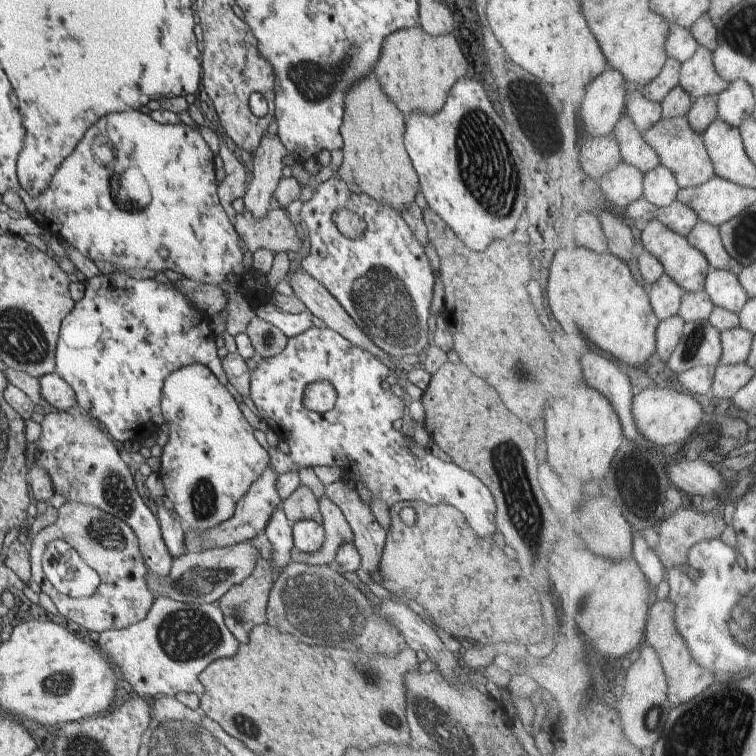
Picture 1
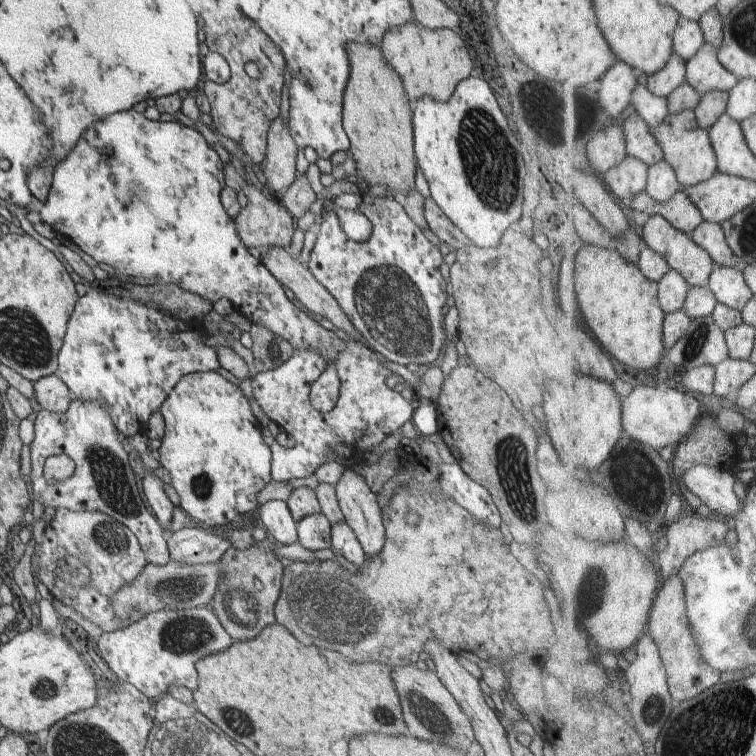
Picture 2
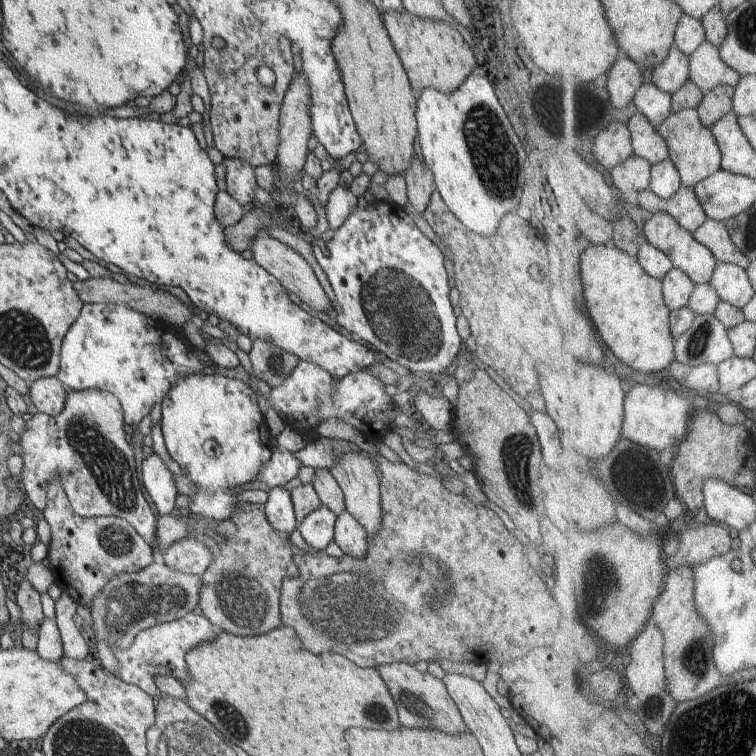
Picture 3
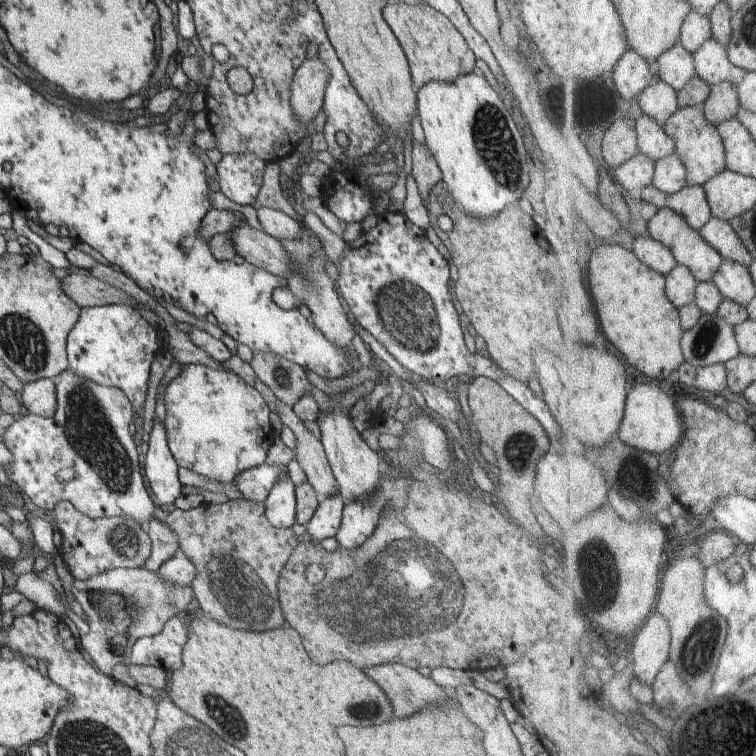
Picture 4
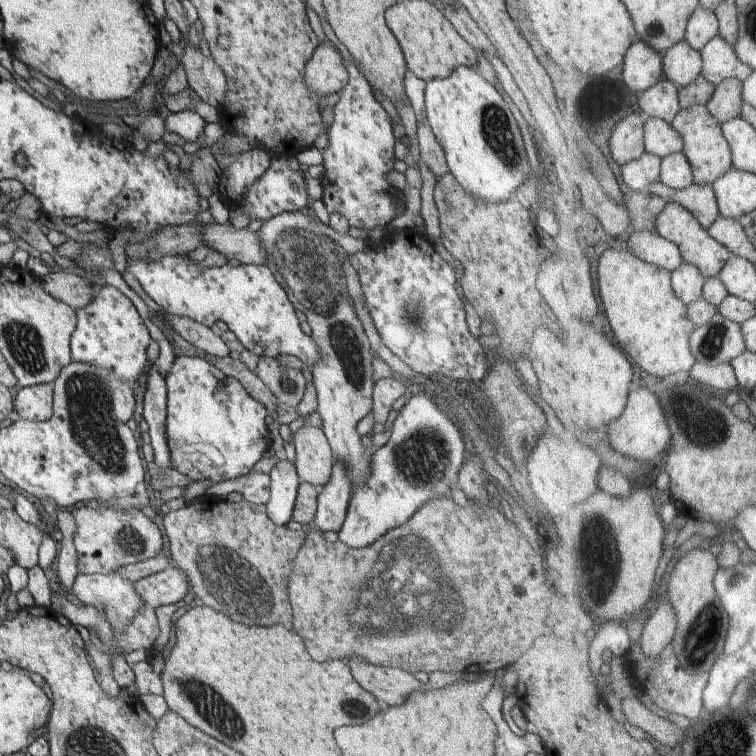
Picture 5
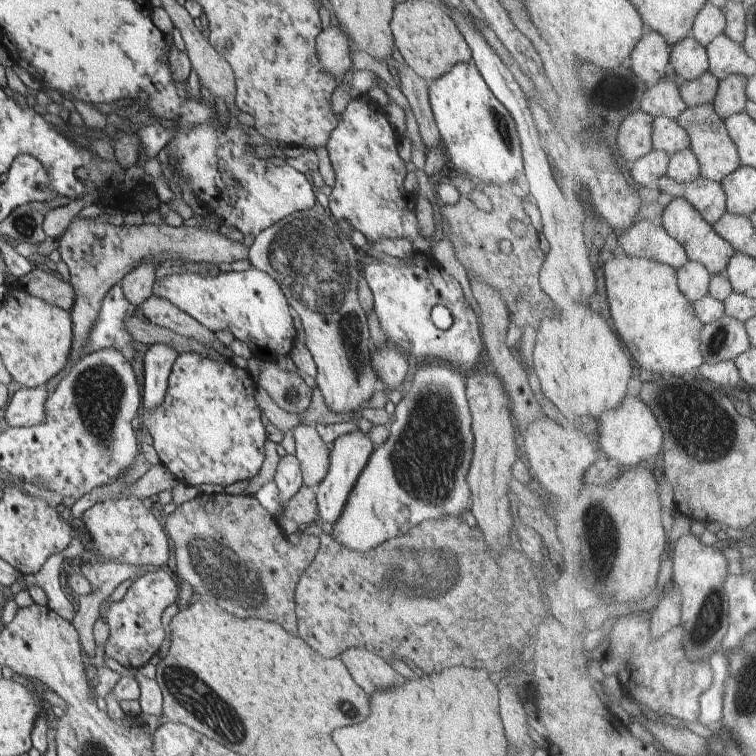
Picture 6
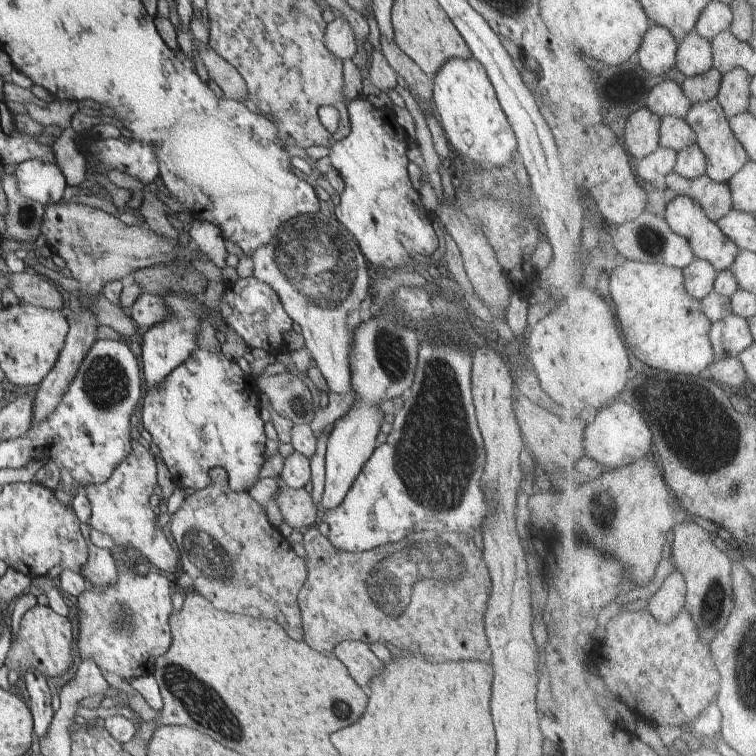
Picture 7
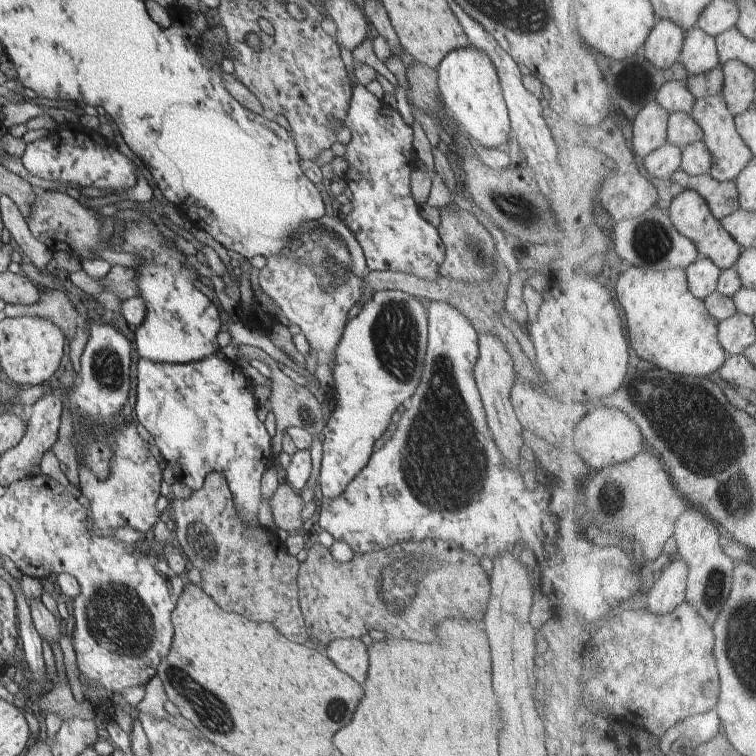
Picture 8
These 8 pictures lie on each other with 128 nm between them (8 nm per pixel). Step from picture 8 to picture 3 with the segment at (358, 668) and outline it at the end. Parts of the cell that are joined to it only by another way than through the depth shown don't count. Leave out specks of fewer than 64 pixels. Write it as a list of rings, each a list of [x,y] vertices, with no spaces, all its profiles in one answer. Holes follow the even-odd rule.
[[[388,663],[374,668],[386,683],[399,714],[400,722],[410,728],[440,729],[447,733],[463,733],[468,731],[460,711],[452,697],[448,694],[443,679],[437,679],[426,671],[418,671],[408,663]]]

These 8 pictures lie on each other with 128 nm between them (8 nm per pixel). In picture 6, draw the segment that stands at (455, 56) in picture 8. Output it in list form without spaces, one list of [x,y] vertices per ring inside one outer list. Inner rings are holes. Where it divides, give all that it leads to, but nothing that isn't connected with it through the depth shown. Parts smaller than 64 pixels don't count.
[[[473,62],[456,64],[447,74],[429,82],[428,86],[429,102],[442,140],[442,149],[455,167],[476,182],[504,187],[516,182],[514,178],[522,174],[522,154],[520,154],[520,142],[518,142],[514,120],[491,92],[475,64]]]

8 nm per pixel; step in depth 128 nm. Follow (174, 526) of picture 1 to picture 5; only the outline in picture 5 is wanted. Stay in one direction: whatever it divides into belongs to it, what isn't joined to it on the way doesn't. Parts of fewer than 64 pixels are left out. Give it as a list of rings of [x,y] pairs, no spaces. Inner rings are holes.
[[[152,366],[148,374],[148,386],[144,394],[144,408],[142,414],[150,427],[149,433],[154,450],[154,464],[162,470],[172,467],[170,450],[166,444],[167,422],[167,386],[164,376],[158,372],[156,366]]]

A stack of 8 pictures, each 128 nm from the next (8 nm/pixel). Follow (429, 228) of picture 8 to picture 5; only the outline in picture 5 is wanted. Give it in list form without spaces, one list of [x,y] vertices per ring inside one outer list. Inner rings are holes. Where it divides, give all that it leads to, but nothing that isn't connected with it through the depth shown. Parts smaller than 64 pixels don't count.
[[[342,58],[342,60],[344,60],[344,66],[346,66],[346,72],[348,72],[348,82],[346,82],[346,86],[342,86],[342,89],[337,91],[339,99],[333,108],[334,122],[332,122],[332,126],[328,130],[328,147],[323,151],[323,164],[326,172],[323,174],[324,191],[321,200],[330,215],[341,214],[347,219],[351,227],[369,231],[381,226],[384,231],[388,232],[390,222],[396,216],[401,215],[397,214],[399,204],[395,195],[396,190],[386,179],[388,172],[393,169],[393,162],[396,160],[394,157],[396,138],[393,133],[392,120],[386,110],[382,108],[380,102],[376,100],[370,84],[360,74],[358,67],[345,58]]]

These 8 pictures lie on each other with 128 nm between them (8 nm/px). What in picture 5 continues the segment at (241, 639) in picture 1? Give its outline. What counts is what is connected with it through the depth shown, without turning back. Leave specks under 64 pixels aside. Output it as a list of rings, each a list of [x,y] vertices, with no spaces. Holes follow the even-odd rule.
[[[202,495],[186,508],[160,515],[159,525],[170,540],[172,560],[190,578],[190,586],[206,606],[226,614],[236,623],[248,626],[284,624],[292,628],[292,610],[288,598],[287,577],[292,574],[294,560],[306,539],[306,531],[278,526],[268,518],[266,507],[242,499],[229,502],[221,497]]]

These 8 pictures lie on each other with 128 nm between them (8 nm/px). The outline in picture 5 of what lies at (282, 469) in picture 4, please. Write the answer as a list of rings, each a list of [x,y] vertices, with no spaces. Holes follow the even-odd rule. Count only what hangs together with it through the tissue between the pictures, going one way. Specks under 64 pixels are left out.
[[[250,471],[249,474],[212,485],[205,494],[221,497],[237,492],[247,502],[265,506],[270,499],[270,484],[269,474]]]

